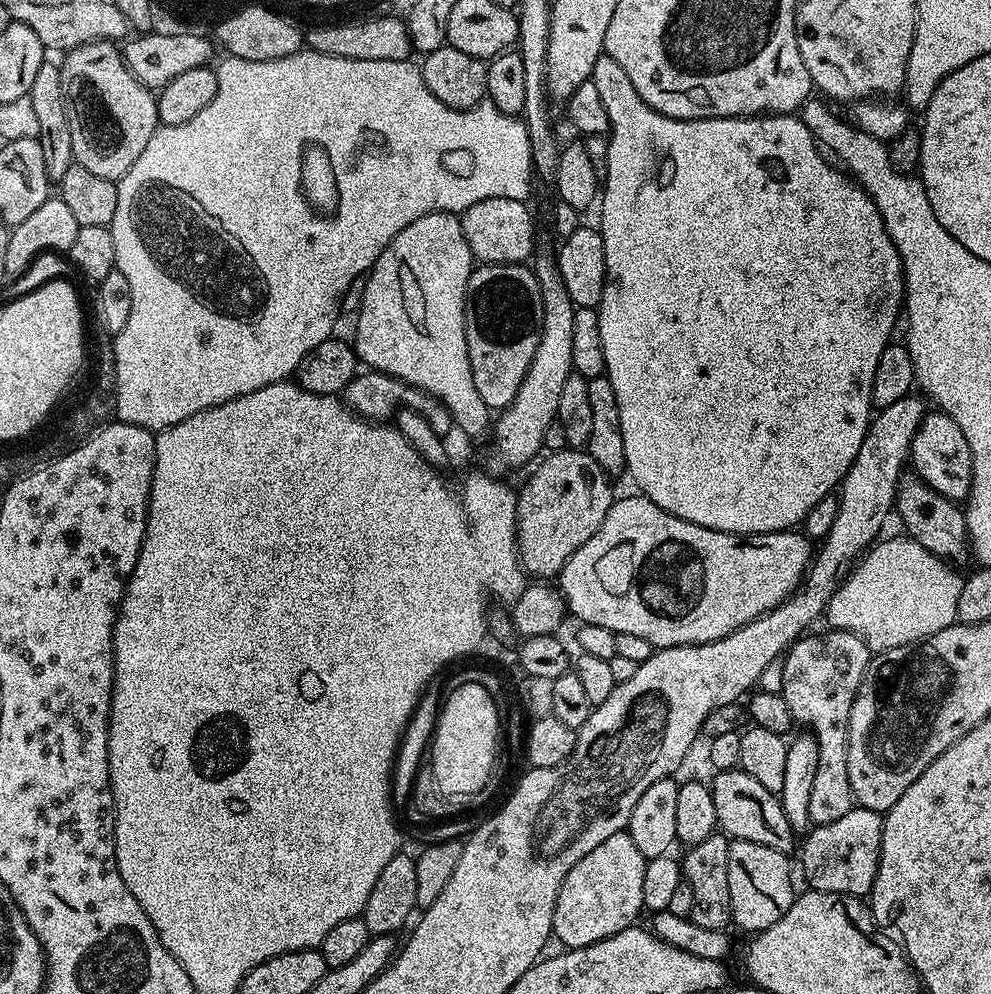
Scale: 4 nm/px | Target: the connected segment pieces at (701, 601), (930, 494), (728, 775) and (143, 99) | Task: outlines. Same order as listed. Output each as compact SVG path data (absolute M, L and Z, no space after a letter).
M635 494L636 496L624 496L613 499L606 518L602 518L602 526L590 534L590 539L564 563L564 569L558 573L558 587L564 595L564 603L567 611L577 616L580 624L597 624L606 626L611 632L622 634L635 634L637 638L646 638L653 649L673 648L683 644L709 644L715 640L726 638L734 630L746 626L752 620L757 620L762 614L774 610L783 600L788 599L797 588L800 587L813 559L814 544L809 537L800 530L783 530L781 532L759 532L757 536L737 536L735 532L719 532L710 530L706 526L698 526L694 522L686 522L678 518L674 513L662 510L647 496Z
M905 470L898 478L896 487L895 515L904 519L904 528L911 539L926 546L939 560L947 560L960 566L967 556L970 556L970 541L968 527L964 517L964 508L957 501L938 494L914 470Z
M739 767L726 768L715 773L716 777L710 780L712 797L714 798L714 810L716 811L716 822L719 831L723 835L732 840L745 840L746 842L758 842L758 846L770 846L770 850L778 850L779 852L788 854L797 847L798 836L793 832L790 822L786 822L786 814L780 805L779 795L770 790L766 790L766 786L754 782L754 778L750 778L750 774L740 771Z
M99 40L73 48L63 57L60 73L62 90L68 103L73 161L86 166L86 170L99 174L102 178L118 182L126 174L126 170L130 170L130 166L138 162L138 154L146 150L146 142L150 142L160 124L160 115L156 109L157 93L138 82L134 74L130 74L124 64L123 51L110 40Z

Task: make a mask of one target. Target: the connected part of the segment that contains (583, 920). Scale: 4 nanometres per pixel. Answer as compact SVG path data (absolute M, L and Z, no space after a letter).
M627 831L618 834L610 834L602 846L594 846L586 858L574 862L574 870L566 874L562 886L558 890L558 902L554 906L554 922L552 923L552 935L558 941L561 940L565 949L585 948L599 940L610 938L622 930L633 927L645 911L642 902L642 874L645 866L644 855L634 846Z

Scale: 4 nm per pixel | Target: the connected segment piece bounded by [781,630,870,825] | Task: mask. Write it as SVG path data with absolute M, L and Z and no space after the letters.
M823 630L817 636L805 634L789 647L783 657L781 693L790 706L797 725L811 731L818 742L818 770L814 770L814 787L810 794L812 824L829 824L846 814L854 801L850 790L850 774L846 770L848 719L850 706L858 694L870 650L853 632Z

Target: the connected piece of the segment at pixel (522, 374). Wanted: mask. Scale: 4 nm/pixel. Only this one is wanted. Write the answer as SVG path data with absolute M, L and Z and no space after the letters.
M477 263L473 267L464 299L464 329L474 387L478 389L478 394L482 394L482 402L486 402L489 410L502 410L518 394L518 386L522 386L522 378L526 378L526 370L530 370L534 350L538 350L543 321L542 294L538 278L527 263Z

